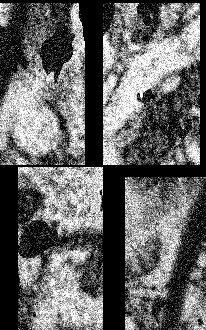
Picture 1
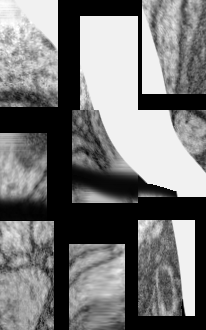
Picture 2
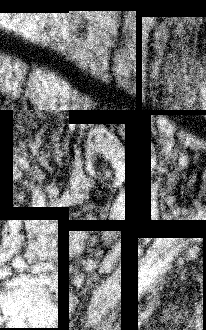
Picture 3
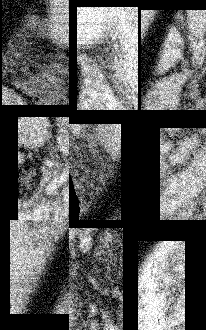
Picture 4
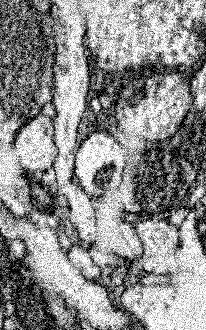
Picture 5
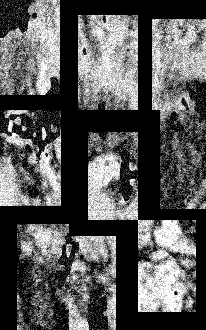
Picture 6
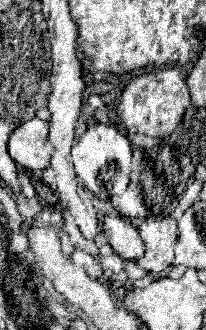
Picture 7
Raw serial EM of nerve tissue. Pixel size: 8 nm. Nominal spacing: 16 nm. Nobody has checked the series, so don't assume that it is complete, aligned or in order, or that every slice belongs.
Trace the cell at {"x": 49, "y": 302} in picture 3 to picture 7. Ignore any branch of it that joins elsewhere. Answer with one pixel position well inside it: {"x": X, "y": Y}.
{"x": 171, "y": 310}

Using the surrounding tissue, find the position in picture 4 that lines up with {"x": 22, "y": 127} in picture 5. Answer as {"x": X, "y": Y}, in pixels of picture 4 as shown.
{"x": 14, "y": 90}

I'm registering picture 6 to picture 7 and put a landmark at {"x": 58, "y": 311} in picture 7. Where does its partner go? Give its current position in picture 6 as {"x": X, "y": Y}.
{"x": 68, "y": 302}

